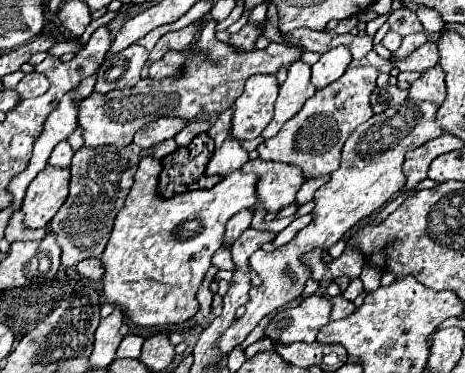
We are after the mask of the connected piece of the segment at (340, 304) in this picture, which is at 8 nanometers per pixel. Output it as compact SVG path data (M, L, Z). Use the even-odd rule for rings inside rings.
M341 296L331 298L331 306L333 306L331 308L331 320L339 320L339 318L345 318L345 316L355 312L355 304L345 300L345 298L341 298Z

